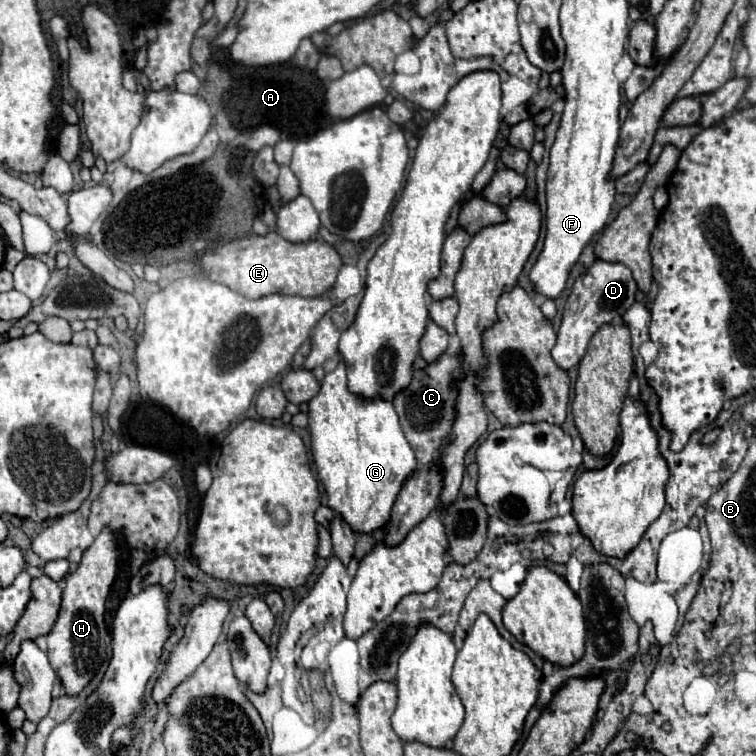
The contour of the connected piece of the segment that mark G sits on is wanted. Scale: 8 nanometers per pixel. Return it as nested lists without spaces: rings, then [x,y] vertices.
[[[345,364],[329,372],[319,394],[309,402],[311,452],[321,482],[327,490],[327,506],[337,512],[355,534],[371,534],[389,522],[391,508],[403,484],[417,470],[415,452],[409,446],[391,402],[367,402],[347,388]]]

